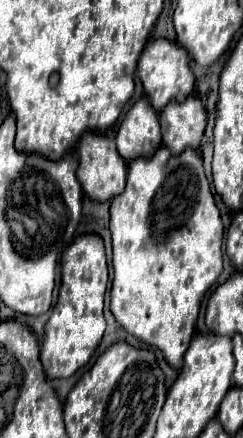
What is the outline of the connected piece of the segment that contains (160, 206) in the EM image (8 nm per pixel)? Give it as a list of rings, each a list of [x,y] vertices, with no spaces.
[[[161,146],[149,160],[131,160],[127,188],[121,196],[111,200],[109,230],[113,238],[115,270],[111,286],[111,312],[131,336],[159,348],[169,366],[179,370],[195,332],[201,300],[223,272],[223,222],[211,194],[199,152],[187,148],[183,154],[173,156],[169,148]]]

